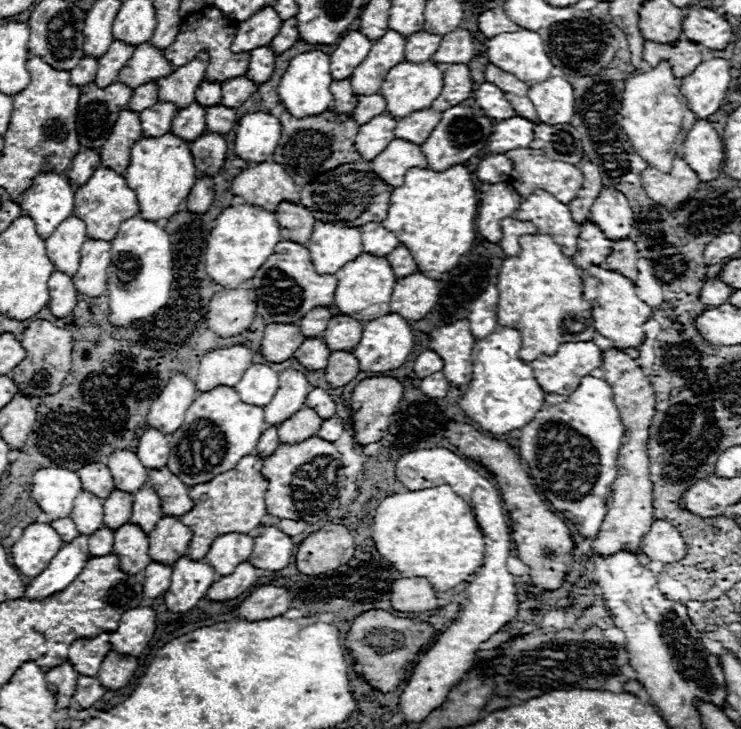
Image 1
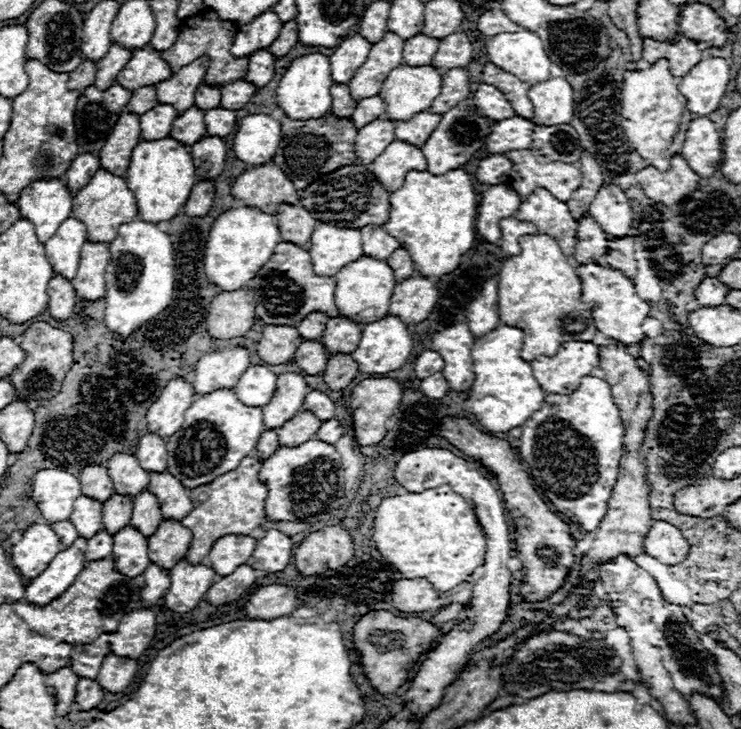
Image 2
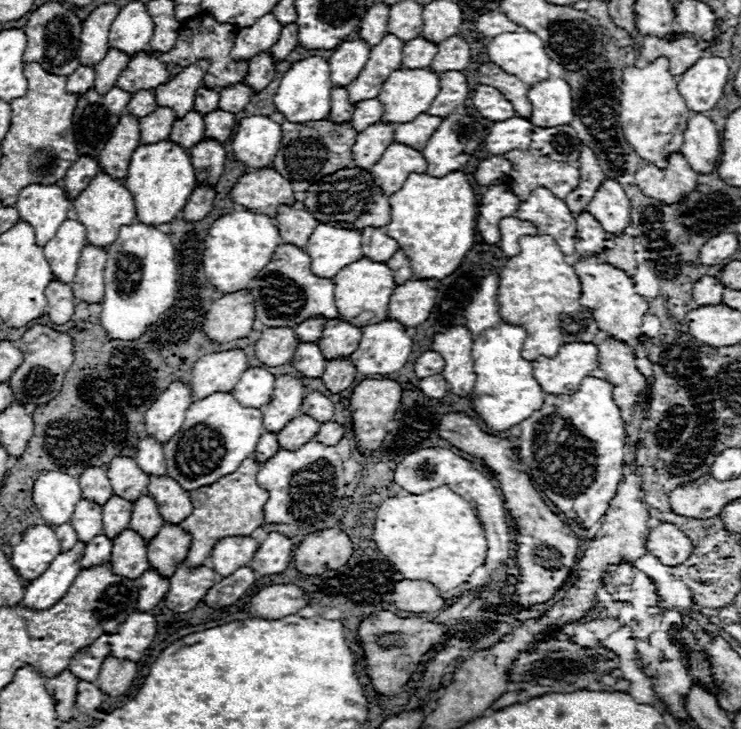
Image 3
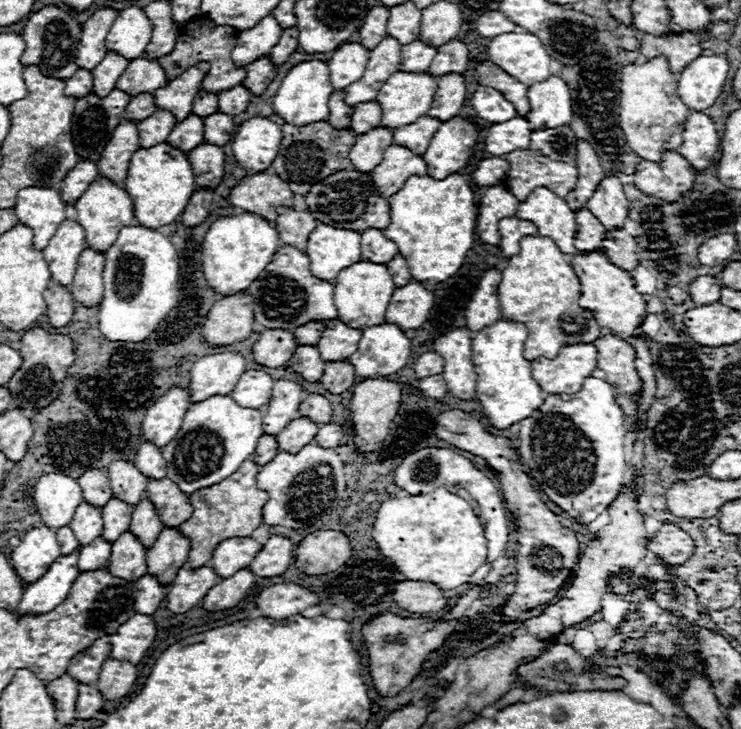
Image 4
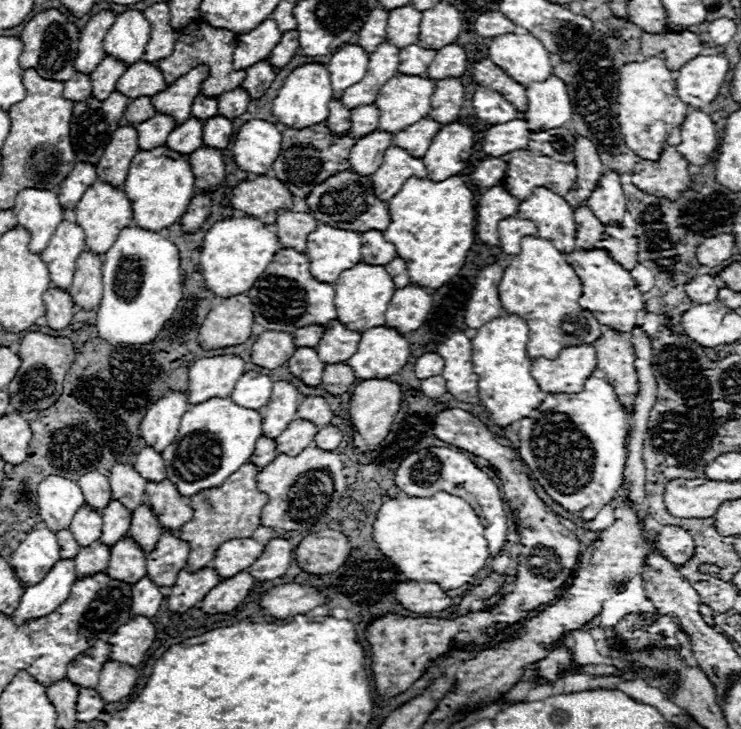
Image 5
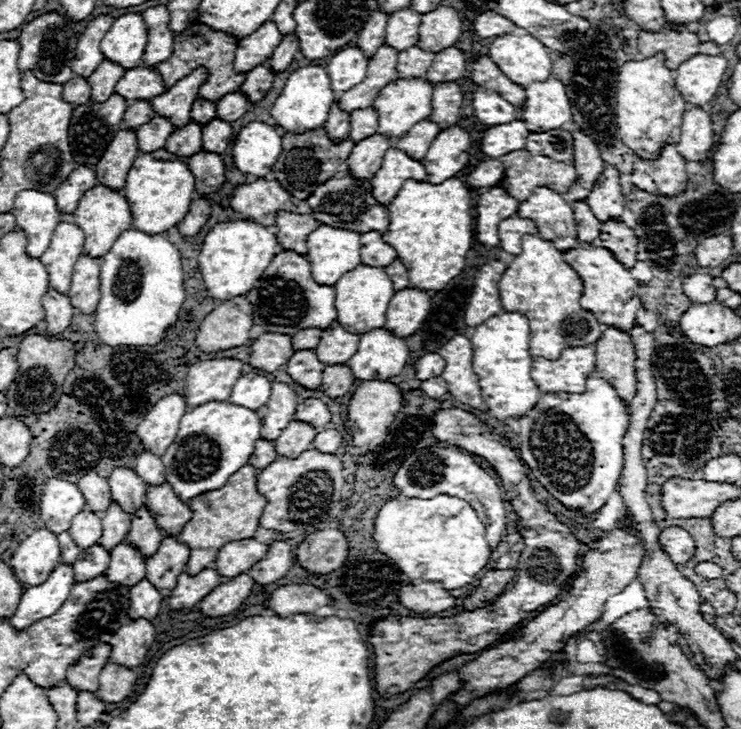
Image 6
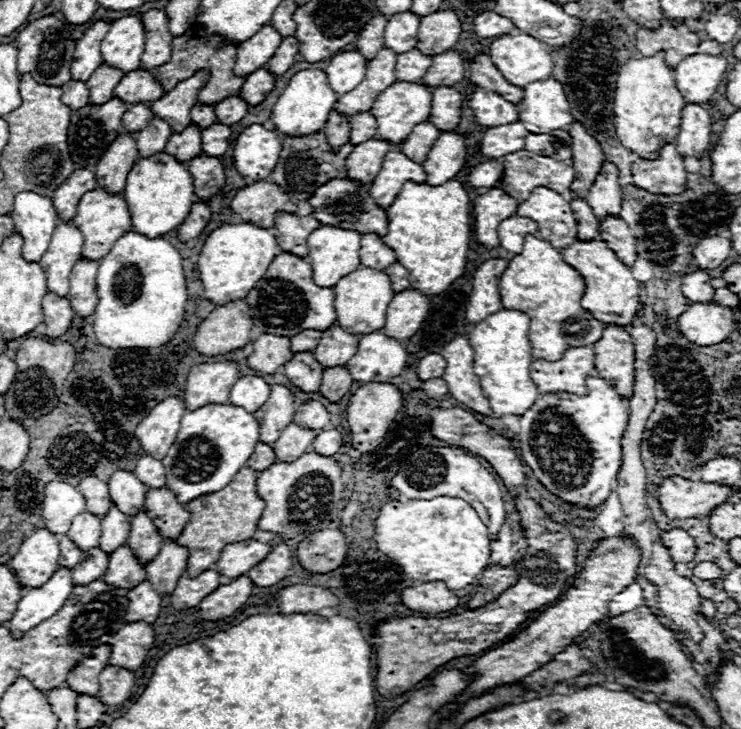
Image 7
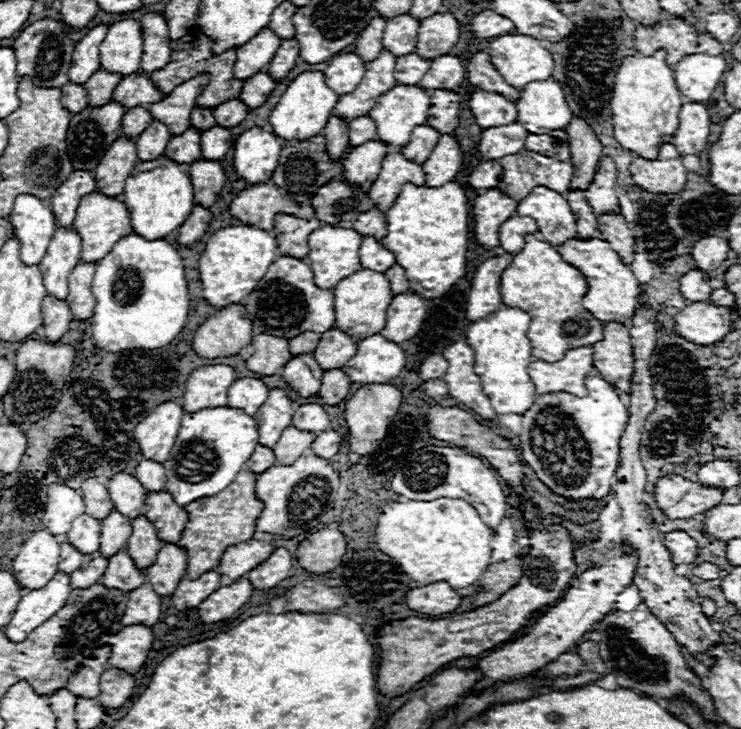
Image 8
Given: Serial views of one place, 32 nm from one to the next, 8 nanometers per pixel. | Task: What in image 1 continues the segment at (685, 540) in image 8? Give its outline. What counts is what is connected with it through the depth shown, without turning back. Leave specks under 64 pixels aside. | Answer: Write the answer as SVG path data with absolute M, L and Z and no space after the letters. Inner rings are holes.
M654 520L654 524L652 524L648 536L644 536L640 548L648 558L664 562L664 564L678 562L686 556L686 542L684 542L682 534L678 532L678 528L674 528L666 520Z

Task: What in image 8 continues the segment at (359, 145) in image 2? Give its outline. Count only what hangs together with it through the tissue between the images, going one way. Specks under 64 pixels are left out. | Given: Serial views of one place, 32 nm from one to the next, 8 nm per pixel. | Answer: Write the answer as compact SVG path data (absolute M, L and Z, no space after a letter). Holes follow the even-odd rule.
M378 140L352 148L348 158L344 158L342 180L356 186L360 192L368 192L380 172L382 160L386 158L388 150L390 148L386 144L380 144Z

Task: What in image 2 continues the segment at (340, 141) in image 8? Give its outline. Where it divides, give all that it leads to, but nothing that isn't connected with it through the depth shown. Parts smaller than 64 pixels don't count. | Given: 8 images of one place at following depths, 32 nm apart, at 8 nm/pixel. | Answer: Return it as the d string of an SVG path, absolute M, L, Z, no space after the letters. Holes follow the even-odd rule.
M334 84L332 86L332 114L336 118L350 118L356 108L356 100L350 98L348 84Z

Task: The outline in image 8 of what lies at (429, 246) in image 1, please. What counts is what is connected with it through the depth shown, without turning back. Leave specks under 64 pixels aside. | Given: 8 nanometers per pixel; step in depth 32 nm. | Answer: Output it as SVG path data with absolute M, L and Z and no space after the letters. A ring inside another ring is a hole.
M448 182L440 188L428 188L428 186L414 186L414 184L406 184L402 194L398 196L396 204L386 212L386 228L388 228L388 234L384 236L382 244L384 248L388 248L394 256L396 256L396 264L400 264L408 276L408 282L410 282L410 292L416 292L418 296L422 296L424 300L432 300L432 298L440 298L444 296L464 274L466 274L466 250L468 250L468 208L466 208L468 200L466 200L466 194L464 190L460 188L460 184L456 182Z

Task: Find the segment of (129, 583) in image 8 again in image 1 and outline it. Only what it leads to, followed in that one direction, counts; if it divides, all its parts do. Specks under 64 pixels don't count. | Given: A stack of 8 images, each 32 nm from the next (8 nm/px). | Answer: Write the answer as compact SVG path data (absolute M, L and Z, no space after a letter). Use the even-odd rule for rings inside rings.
M124 524L114 534L114 554L120 558L120 568L126 574L142 572L148 562L148 536L134 524Z

